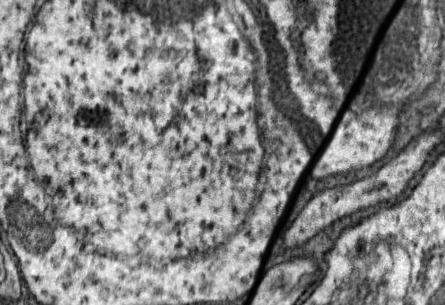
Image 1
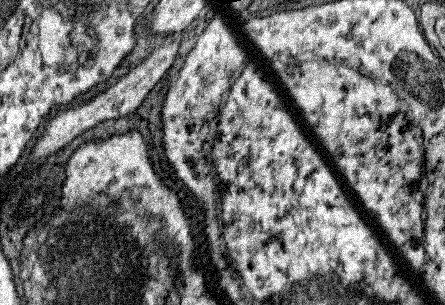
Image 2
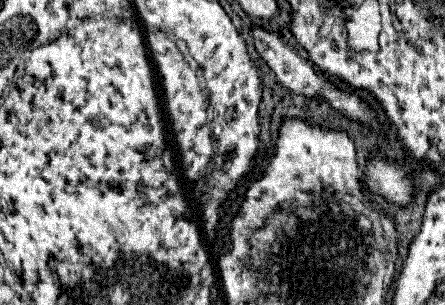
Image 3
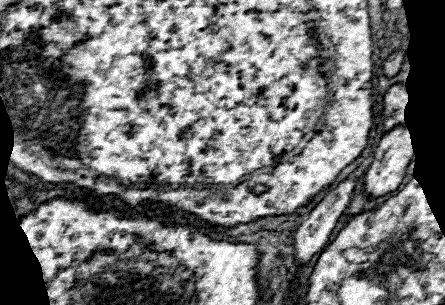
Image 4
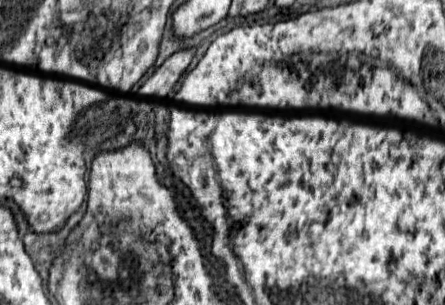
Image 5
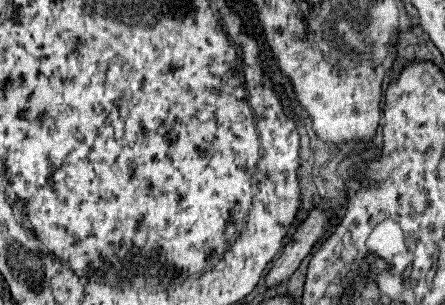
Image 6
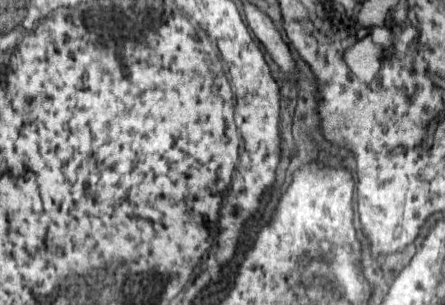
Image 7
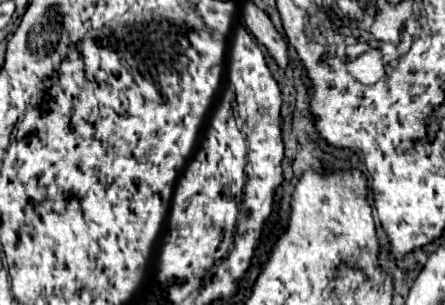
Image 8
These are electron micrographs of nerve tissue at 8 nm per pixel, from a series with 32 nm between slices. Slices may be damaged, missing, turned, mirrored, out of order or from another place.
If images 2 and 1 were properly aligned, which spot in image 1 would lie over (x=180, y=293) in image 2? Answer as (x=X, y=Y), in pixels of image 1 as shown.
(x=302, y=24)

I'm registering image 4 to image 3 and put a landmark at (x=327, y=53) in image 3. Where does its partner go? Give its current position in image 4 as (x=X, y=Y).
(x=336, y=265)

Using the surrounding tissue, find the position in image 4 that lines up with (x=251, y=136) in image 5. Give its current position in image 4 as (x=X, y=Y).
(x=230, y=150)

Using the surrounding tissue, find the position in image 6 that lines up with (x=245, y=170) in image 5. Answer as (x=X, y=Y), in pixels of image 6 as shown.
(x=228, y=128)

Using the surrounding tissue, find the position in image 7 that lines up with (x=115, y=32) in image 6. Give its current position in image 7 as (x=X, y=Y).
(x=87, y=257)

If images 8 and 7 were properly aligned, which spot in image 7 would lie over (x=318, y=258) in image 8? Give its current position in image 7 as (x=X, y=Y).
(x=298, y=255)

